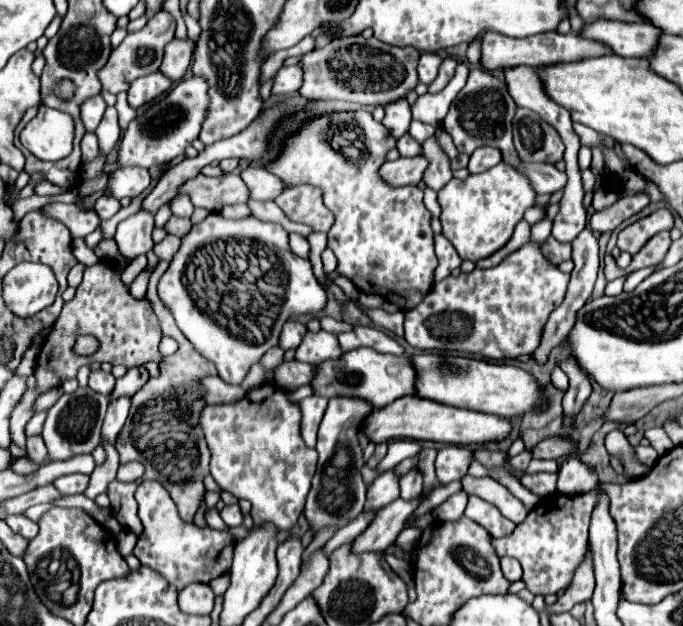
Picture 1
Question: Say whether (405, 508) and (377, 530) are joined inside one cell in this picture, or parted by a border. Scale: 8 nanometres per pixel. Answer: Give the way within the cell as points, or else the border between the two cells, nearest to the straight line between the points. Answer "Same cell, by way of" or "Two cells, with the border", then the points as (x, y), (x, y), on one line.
Same cell, by way of (386, 517)

